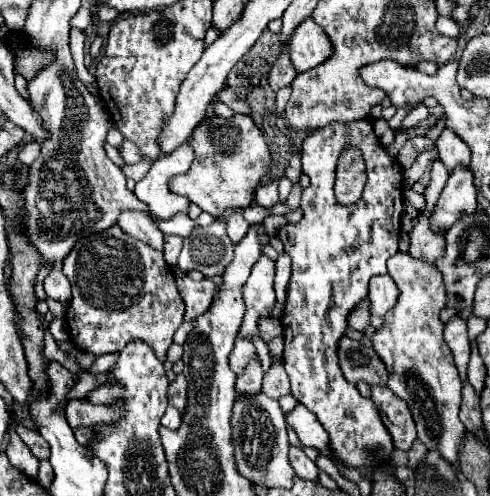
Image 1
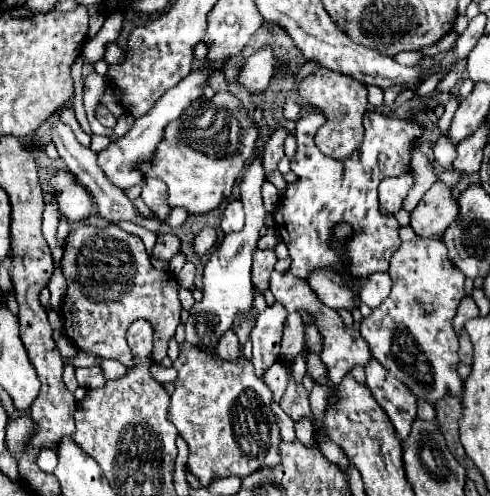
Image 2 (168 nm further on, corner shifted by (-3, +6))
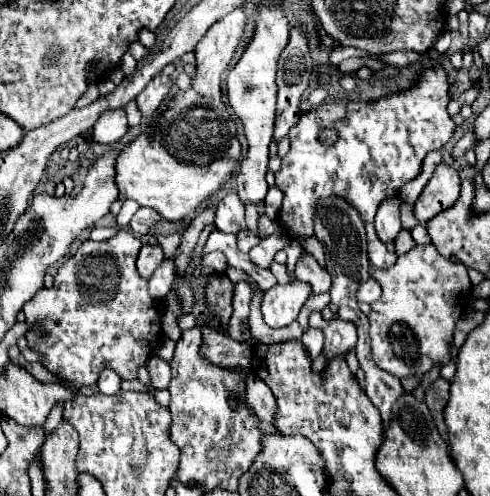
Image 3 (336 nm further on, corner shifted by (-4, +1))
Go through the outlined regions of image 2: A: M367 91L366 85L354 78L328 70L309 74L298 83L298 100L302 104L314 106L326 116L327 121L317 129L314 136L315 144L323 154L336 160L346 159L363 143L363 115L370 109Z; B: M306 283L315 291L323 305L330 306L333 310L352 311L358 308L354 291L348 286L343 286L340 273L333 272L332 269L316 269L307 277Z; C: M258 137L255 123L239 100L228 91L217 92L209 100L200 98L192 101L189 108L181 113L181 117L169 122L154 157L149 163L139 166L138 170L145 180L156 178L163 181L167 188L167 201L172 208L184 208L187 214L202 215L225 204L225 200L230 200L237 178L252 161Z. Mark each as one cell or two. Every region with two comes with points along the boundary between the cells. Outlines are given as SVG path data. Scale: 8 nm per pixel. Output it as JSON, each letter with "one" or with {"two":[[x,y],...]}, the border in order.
{"A":"one","B":"one","C":"one"}

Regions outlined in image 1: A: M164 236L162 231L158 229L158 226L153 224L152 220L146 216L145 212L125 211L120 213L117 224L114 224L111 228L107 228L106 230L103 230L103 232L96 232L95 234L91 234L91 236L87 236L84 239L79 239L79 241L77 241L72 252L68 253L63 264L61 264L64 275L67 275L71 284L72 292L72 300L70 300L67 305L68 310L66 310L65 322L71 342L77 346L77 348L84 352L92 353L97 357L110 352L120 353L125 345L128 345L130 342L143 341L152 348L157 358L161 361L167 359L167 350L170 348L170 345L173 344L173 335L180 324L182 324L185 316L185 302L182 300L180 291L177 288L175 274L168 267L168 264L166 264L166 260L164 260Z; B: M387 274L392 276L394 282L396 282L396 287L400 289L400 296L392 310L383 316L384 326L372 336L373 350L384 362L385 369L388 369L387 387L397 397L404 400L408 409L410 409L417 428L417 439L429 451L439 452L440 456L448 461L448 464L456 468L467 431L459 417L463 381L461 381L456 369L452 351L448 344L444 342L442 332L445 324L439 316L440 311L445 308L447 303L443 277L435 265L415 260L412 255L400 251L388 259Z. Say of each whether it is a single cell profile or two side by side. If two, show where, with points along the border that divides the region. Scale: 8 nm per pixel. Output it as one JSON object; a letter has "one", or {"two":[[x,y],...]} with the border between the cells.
{"A":{"two":[[116,224],[128,234],[162,252]]},"B":"one"}

